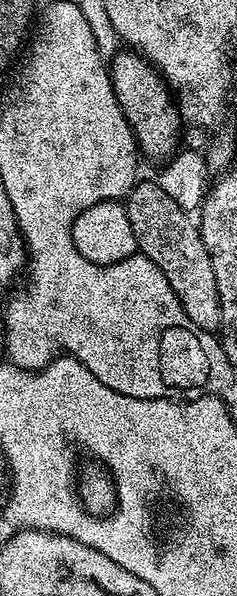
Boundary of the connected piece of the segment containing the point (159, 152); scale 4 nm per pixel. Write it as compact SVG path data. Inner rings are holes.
M123 51L116 58L111 58L110 72L114 95L126 115L132 134L136 137L139 152L148 157L168 159L177 148L176 136L180 133L182 118L177 102L165 80L149 65L139 53ZM172 96L172 97L171 97ZM173 148L173 149L172 149Z

